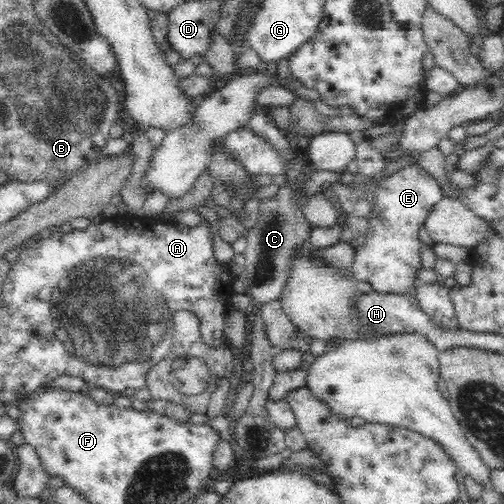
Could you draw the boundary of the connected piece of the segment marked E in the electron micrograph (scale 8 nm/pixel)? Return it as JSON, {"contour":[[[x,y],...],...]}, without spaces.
{"contour":[[[418,163],[404,166],[398,172],[390,172],[382,177],[376,188],[376,202],[373,203],[373,208],[376,209],[378,216],[374,217],[374,212],[370,214],[370,218],[367,219],[370,230],[365,233],[366,246],[355,253],[352,271],[354,271],[356,279],[369,282],[373,290],[378,293],[404,295],[404,291],[414,285],[417,280],[415,270],[422,267],[419,253],[422,241],[418,239],[420,226],[424,224],[433,206],[444,197],[439,182]]]}

